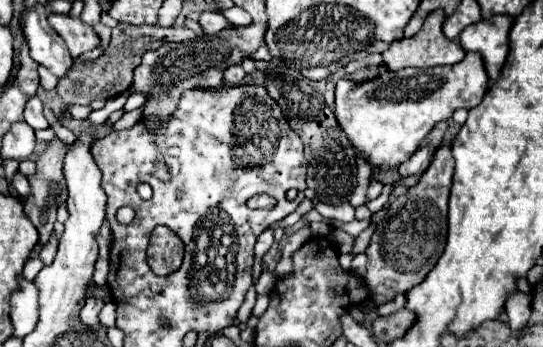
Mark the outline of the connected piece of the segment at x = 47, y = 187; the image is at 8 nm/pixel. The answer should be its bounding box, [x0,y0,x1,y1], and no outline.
[24,137,68,235]

